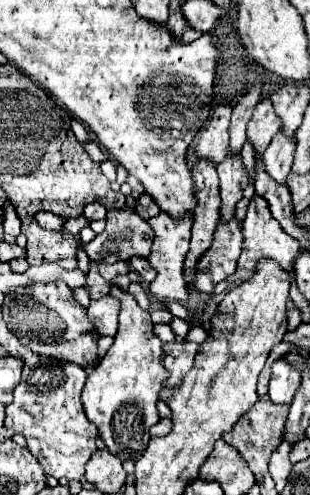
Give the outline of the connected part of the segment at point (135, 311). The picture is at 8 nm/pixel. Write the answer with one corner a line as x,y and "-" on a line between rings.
114,286
110,294
122,302
120,328
114,336
112,348
100,360
96,370
88,374
88,380
82,388
82,404
88,420
96,424
106,448
126,462
138,460
142,456
146,444
150,442
150,426
160,422
156,404
168,372
160,364
162,342
152,332
154,324
150,320
150,312
142,310
134,296
124,294
124,290
118,286

